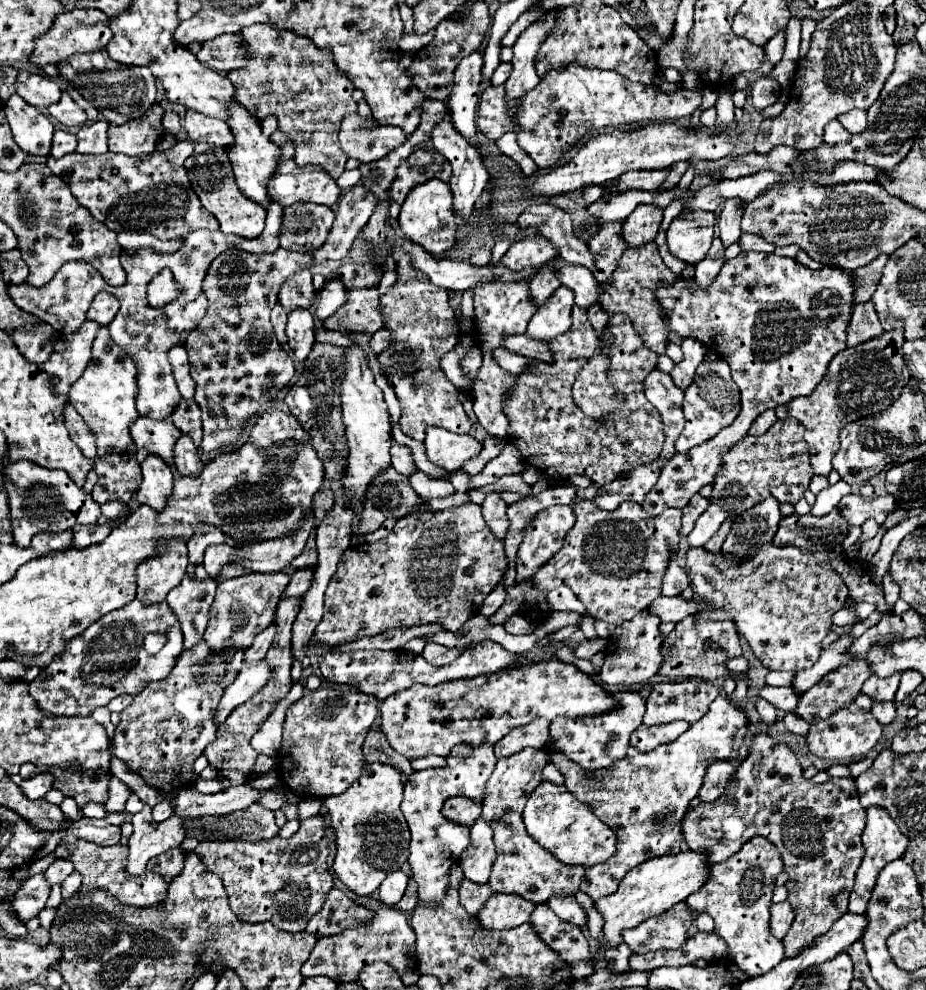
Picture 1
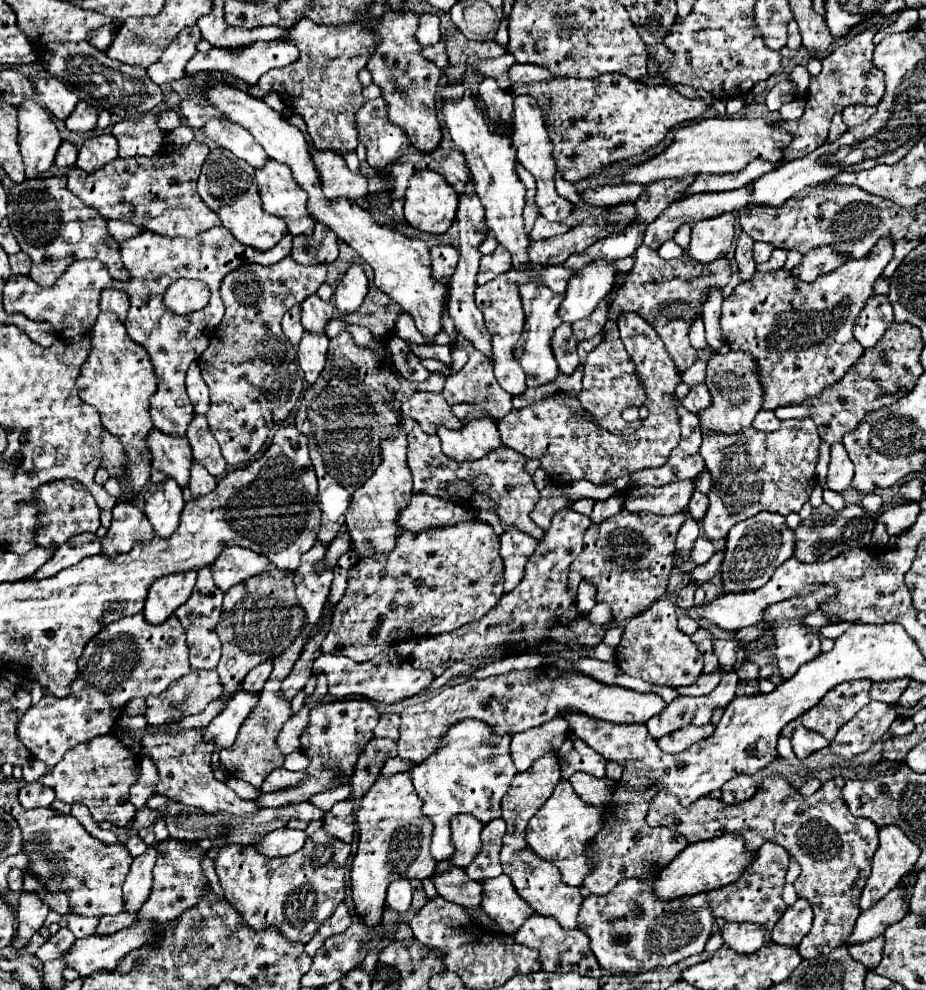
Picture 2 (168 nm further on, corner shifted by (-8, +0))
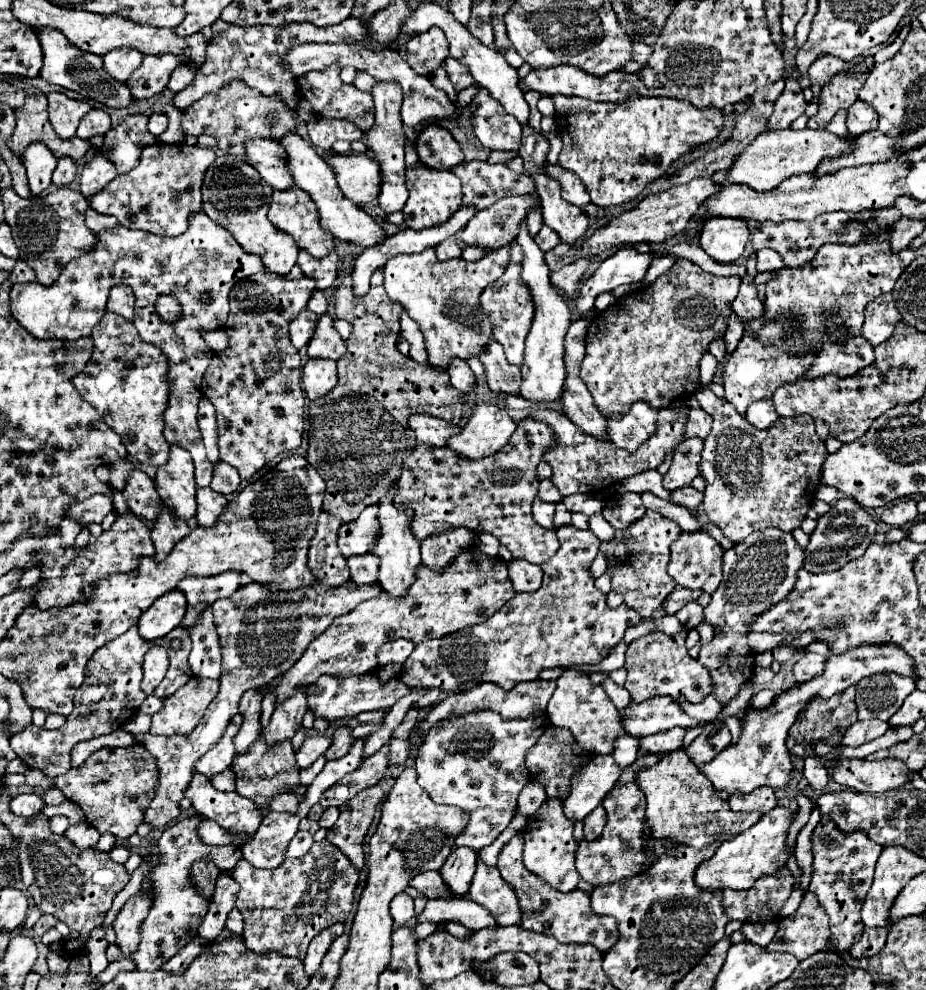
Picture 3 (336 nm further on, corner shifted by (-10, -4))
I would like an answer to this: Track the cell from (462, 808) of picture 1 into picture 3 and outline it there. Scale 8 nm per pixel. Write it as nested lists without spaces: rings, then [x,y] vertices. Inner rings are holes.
[[[454,848],[452,856],[440,868],[440,876],[454,896],[466,896],[476,870],[478,852],[472,848]]]

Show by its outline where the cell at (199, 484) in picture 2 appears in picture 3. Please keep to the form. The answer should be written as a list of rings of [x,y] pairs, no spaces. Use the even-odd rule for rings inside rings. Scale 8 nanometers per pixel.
[[[198,488],[196,496],[198,496],[198,514],[196,514],[198,524],[202,528],[214,526],[228,504],[228,498],[212,492],[212,488]]]

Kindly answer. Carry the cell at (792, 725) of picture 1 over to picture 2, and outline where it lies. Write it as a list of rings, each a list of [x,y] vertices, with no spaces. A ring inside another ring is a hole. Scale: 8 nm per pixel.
[[[802,724],[796,726],[796,730],[794,730],[794,734],[792,734],[790,740],[792,740],[794,754],[796,754],[798,758],[806,758],[808,754],[812,754],[812,752],[816,752],[816,750],[820,750],[820,748],[826,748],[826,746],[830,744],[824,736],[820,736],[820,734],[814,732],[814,730],[804,728]]]

